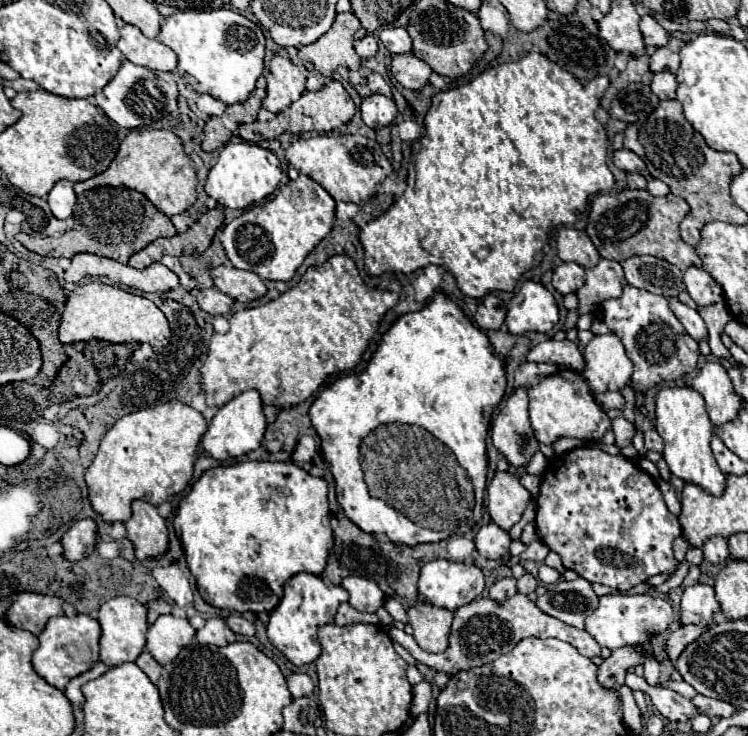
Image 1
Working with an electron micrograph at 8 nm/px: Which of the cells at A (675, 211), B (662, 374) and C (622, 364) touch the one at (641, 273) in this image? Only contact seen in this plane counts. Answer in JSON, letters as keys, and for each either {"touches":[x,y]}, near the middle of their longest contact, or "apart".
{"A":{"touches":[657,258]},"B":{"touches":[645,290]},"C":"apart"}

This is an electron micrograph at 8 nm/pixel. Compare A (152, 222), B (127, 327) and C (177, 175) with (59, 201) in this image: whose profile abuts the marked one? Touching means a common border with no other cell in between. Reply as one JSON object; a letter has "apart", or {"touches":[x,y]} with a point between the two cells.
{"A":{"touches":[74,206]},"B":"apart","C":{"touches":[74,190]}}

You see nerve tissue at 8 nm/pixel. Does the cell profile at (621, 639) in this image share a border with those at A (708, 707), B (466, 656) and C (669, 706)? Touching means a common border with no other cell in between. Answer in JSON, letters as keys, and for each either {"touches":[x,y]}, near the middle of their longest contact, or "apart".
{"A":"apart","B":{"touches":[593,638]},"C":"apart"}

